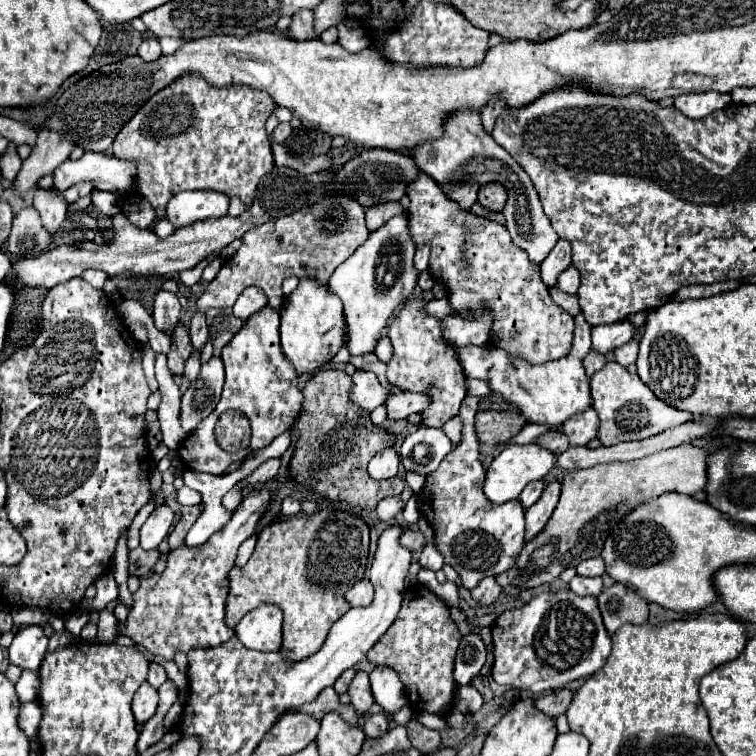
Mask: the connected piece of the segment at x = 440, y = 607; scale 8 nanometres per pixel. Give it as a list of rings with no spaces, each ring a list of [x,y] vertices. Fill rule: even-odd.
[[[414,585],[404,593],[402,609],[390,625],[388,633],[370,649],[370,663],[372,665],[386,665],[392,667],[406,691],[408,691],[408,701],[414,713],[428,711],[438,717],[444,717],[454,701],[458,683],[454,681],[454,653],[458,649],[462,635],[452,621],[450,607],[440,601],[436,595],[432,595],[426,587]]]

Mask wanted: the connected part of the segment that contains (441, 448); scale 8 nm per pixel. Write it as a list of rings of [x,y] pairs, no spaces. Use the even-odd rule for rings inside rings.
[[[420,427],[416,433],[404,439],[400,447],[400,459],[406,471],[428,475],[438,469],[450,449],[452,443],[440,427]]]

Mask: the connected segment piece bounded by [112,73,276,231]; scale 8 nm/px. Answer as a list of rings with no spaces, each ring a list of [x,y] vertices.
[[[196,73],[186,75],[186,77],[180,77],[180,79],[174,81],[172,85],[168,85],[166,89],[162,89],[160,93],[156,93],[156,95],[136,113],[136,117],[132,117],[132,121],[122,127],[122,131],[118,133],[118,137],[114,139],[114,145],[112,145],[112,149],[114,149],[112,155],[114,155],[114,157],[120,157],[120,159],[124,159],[124,161],[132,161],[132,163],[136,165],[134,195],[146,199],[146,201],[152,205],[152,209],[156,211],[156,217],[154,217],[154,221],[152,221],[152,227],[148,227],[148,231],[152,231],[154,225],[156,225],[158,221],[162,221],[162,217],[166,215],[166,205],[168,205],[170,197],[172,197],[174,193],[180,193],[180,191],[216,191],[216,193],[226,193],[226,197],[230,197],[230,199],[232,199],[232,197],[240,197],[240,201],[242,201],[244,207],[248,209],[248,207],[254,203],[254,193],[256,193],[258,181],[260,181],[266,173],[270,173],[270,169],[274,169],[272,143],[270,143],[270,137],[268,137],[268,133],[266,133],[266,119],[268,119],[268,115],[272,113],[274,107],[276,107],[276,105],[272,103],[272,99],[270,99],[266,93],[258,91],[258,89],[250,89],[250,87],[246,87],[246,85],[228,85],[228,87],[216,89],[216,87],[210,87],[210,85],[208,85],[202,77],[198,77]]]

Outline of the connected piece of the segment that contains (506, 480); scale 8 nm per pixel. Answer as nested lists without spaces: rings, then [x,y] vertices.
[[[528,443],[528,445],[508,445],[498,457],[494,457],[494,461],[490,463],[488,471],[486,471],[486,481],[484,481],[484,495],[492,501],[492,503],[506,503],[510,499],[518,499],[522,489],[538,479],[544,479],[544,475],[552,469],[554,465],[554,455],[548,449],[542,449],[536,443]]]

